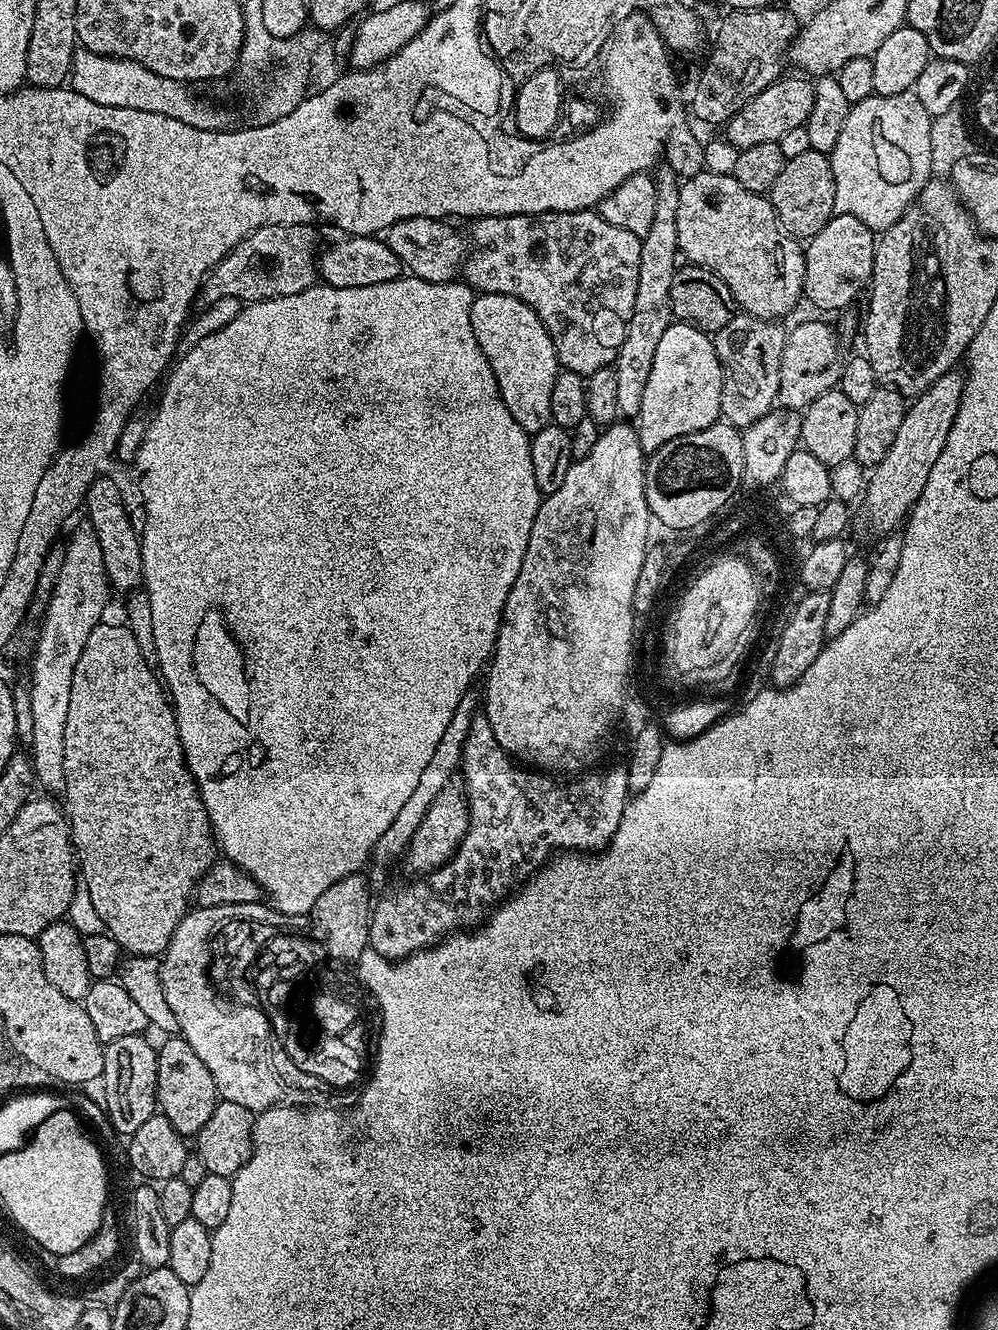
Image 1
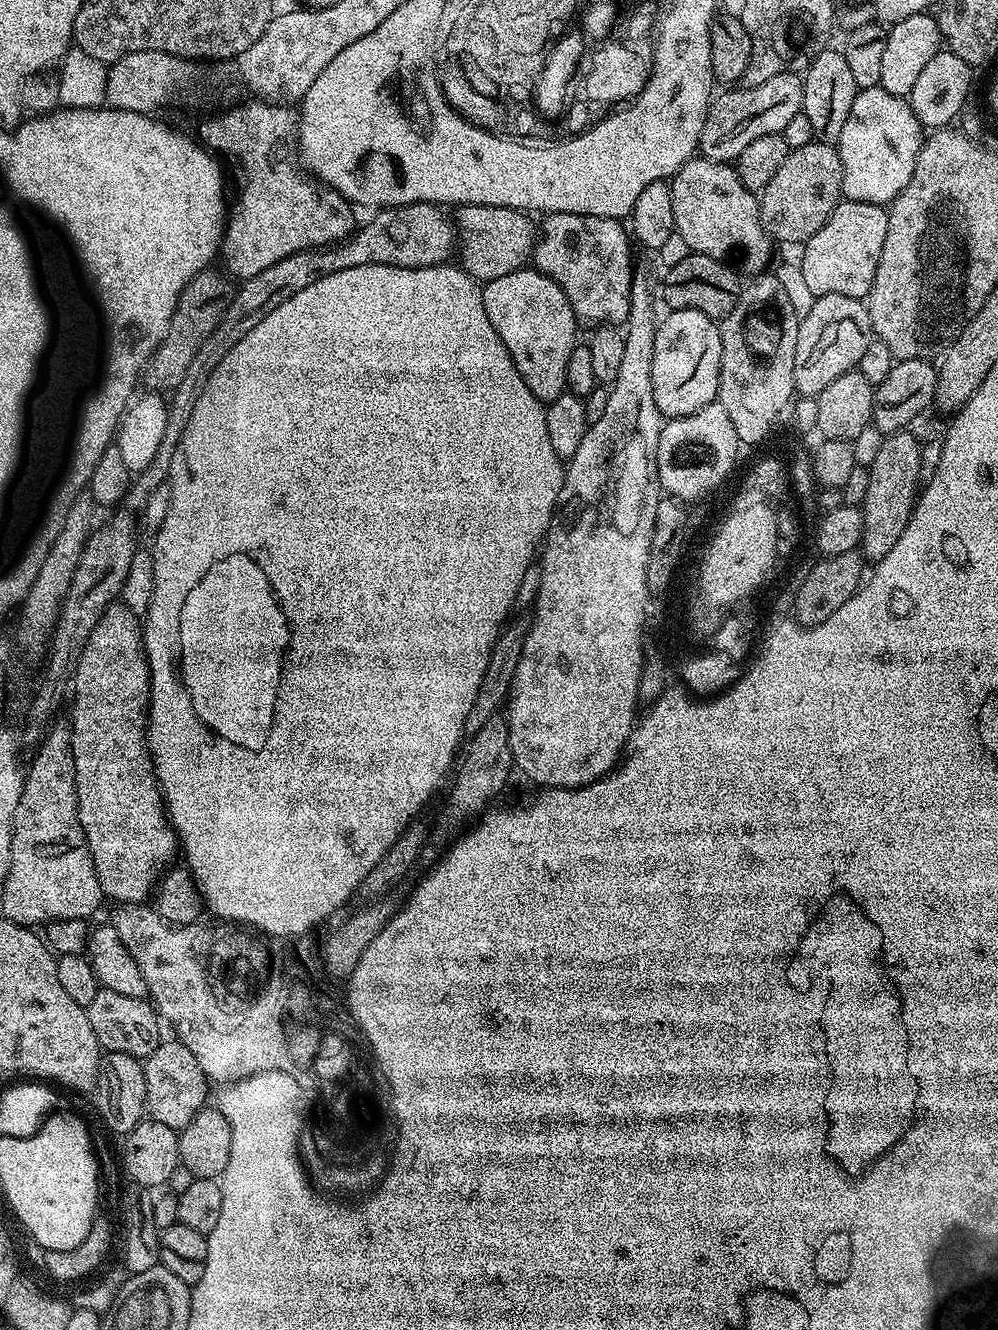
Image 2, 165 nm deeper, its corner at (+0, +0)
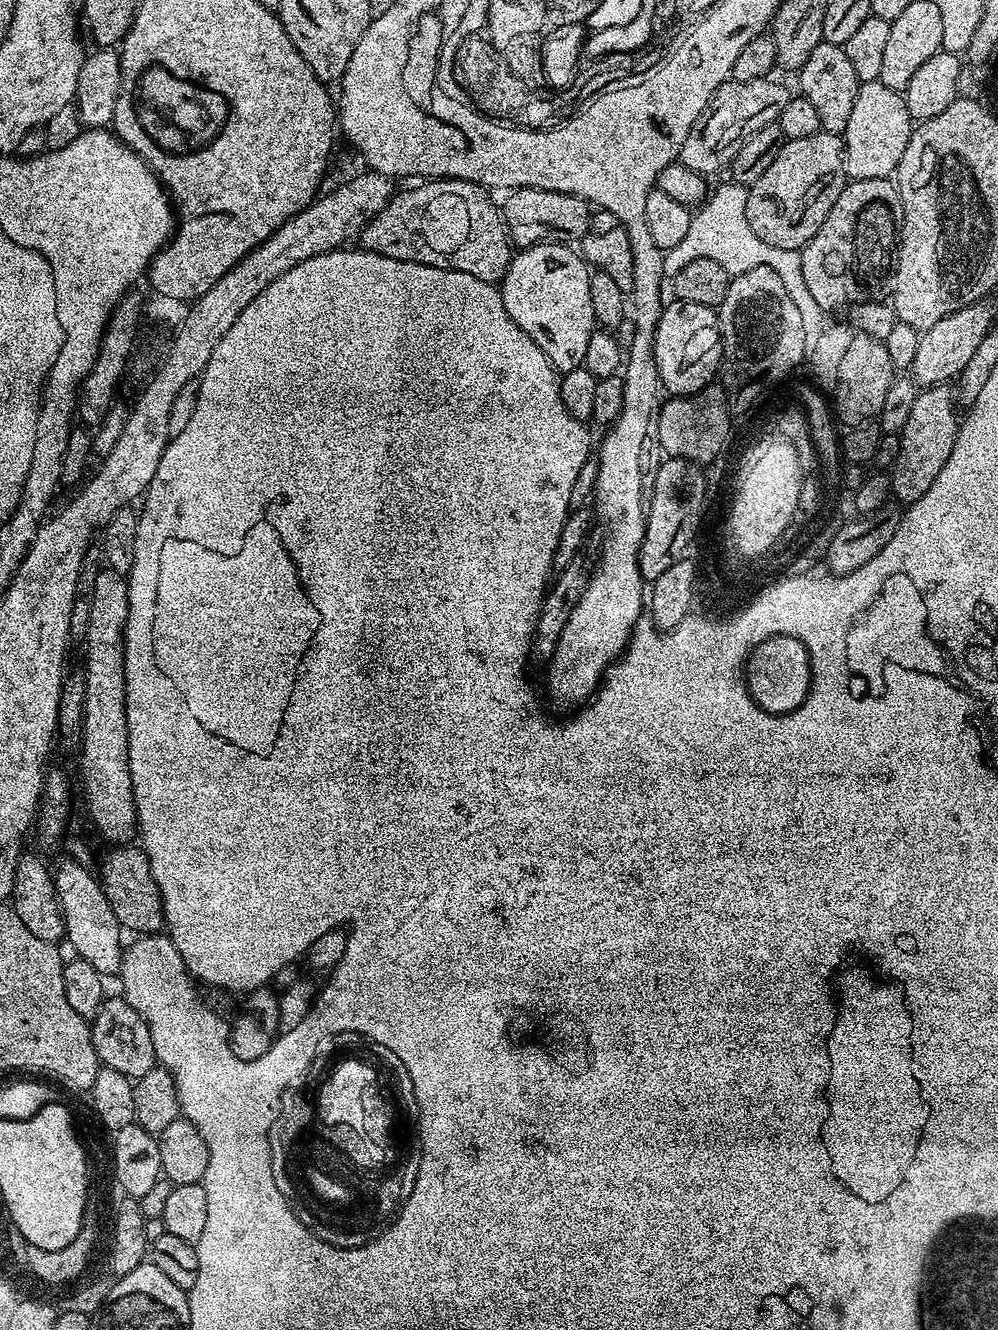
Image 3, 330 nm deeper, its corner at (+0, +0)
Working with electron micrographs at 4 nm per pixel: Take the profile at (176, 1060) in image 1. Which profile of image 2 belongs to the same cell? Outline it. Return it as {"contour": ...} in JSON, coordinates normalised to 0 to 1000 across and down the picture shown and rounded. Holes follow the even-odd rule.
{"contour":[[[175,780],[165,781],[156,787],[154,792],[143,798],[146,811],[147,838],[153,842],[162,844],[162,847],[170,847],[177,850],[185,848],[195,841],[201,833],[209,829],[208,817],[210,812],[205,809],[202,802],[198,802],[198,795],[186,789],[186,786]]]}

